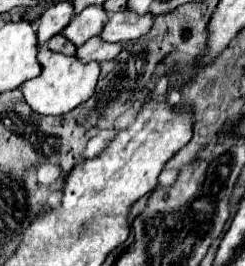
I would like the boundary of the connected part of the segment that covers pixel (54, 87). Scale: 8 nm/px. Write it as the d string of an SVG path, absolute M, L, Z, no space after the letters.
M47 47L39 49L37 61L41 65L39 77L25 81L21 85L23 99L35 113L39 113L39 115L65 115L67 111L85 103L93 95L97 79L99 79L99 63L83 65L83 63L75 61L75 57L51 53Z

